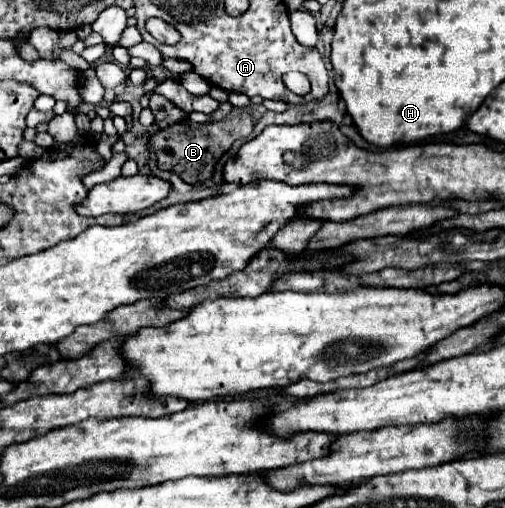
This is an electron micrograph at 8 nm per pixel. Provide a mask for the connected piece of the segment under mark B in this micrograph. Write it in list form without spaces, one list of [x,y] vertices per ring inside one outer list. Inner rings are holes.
[[[234,107],[218,123],[198,125],[198,123],[192,123],[192,121],[186,119],[186,121],[180,121],[178,125],[170,125],[170,129],[164,129],[162,133],[150,135],[150,151],[156,155],[158,169],[172,171],[178,177],[182,177],[186,183],[194,185],[194,183],[200,183],[200,181],[208,179],[212,175],[218,159],[230,149],[230,145],[236,139],[248,137],[252,133],[252,127],[254,125],[252,125],[250,115],[244,109]]]

